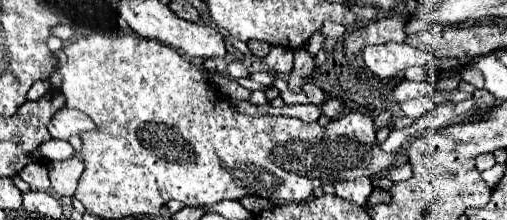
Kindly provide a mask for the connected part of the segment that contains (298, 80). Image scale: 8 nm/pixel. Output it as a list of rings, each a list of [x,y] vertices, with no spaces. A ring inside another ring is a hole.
[[[297,48],[295,50],[295,66],[293,66],[293,72],[287,80],[289,86],[293,90],[301,90],[301,86],[307,82],[313,68],[315,68],[315,62],[313,62],[311,54],[305,48]]]

